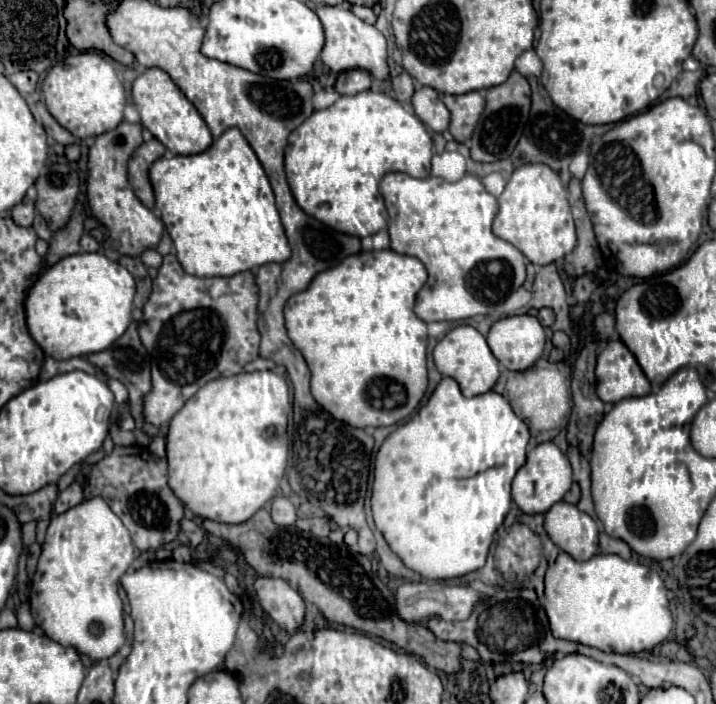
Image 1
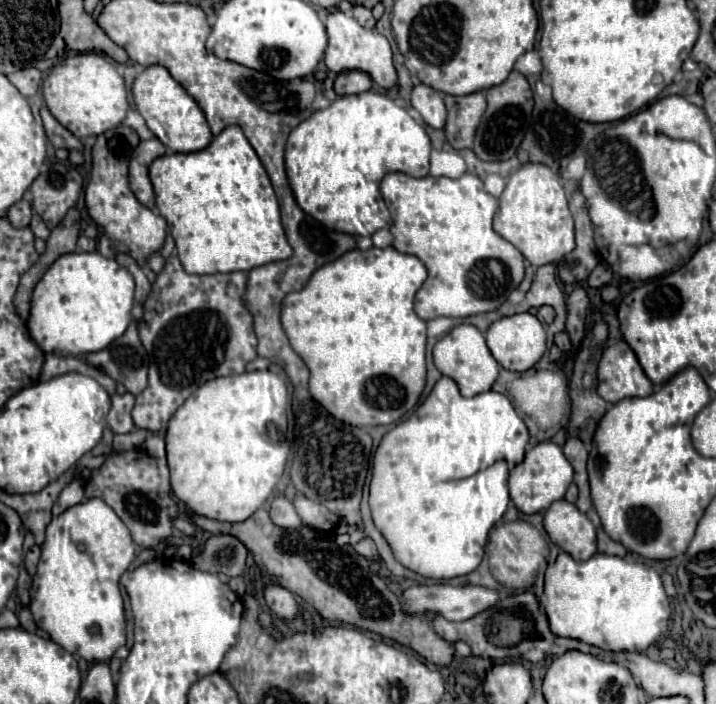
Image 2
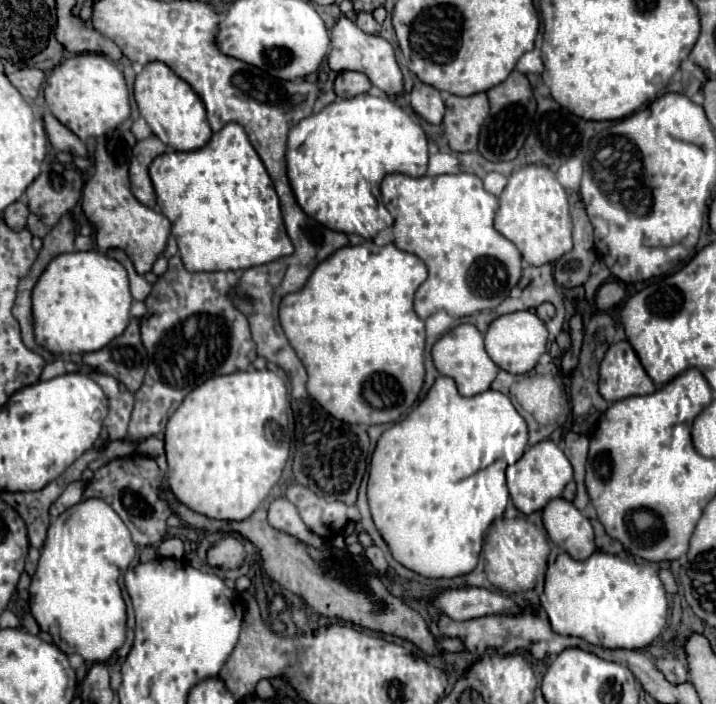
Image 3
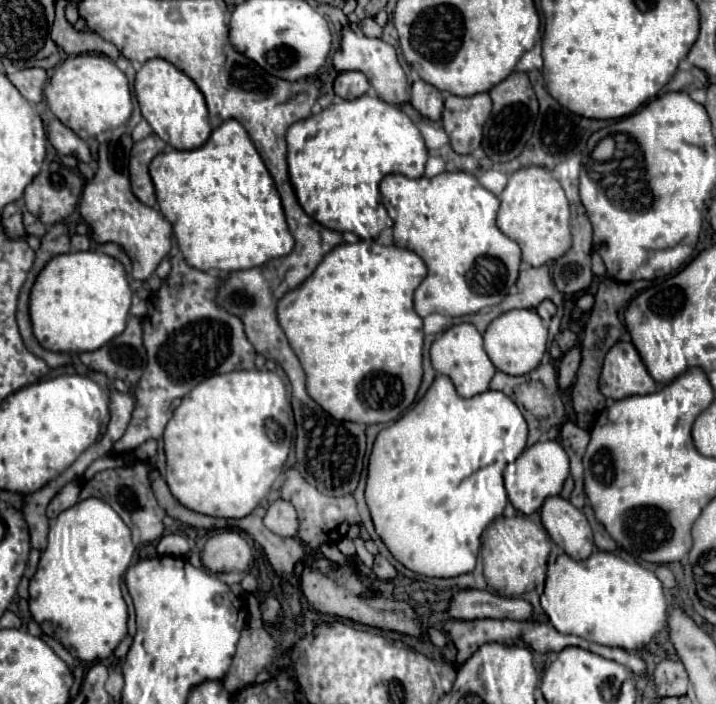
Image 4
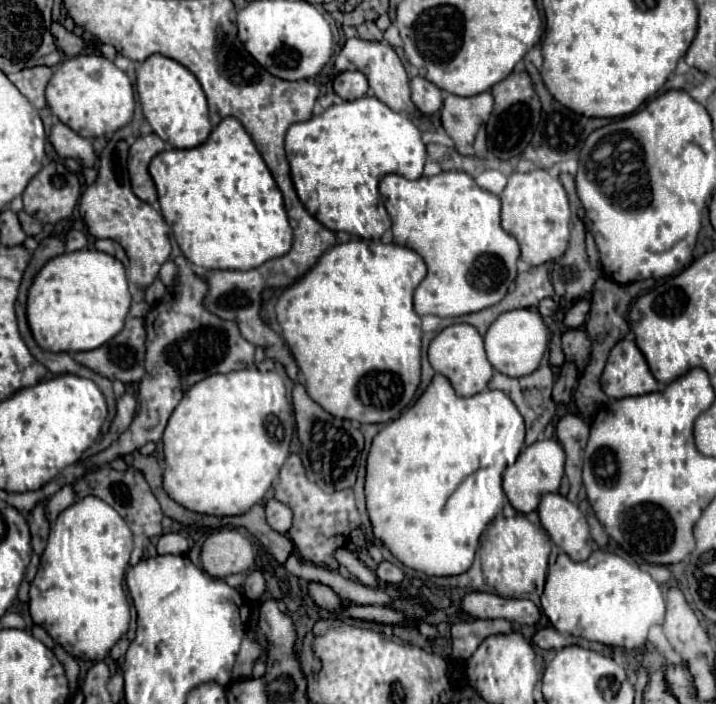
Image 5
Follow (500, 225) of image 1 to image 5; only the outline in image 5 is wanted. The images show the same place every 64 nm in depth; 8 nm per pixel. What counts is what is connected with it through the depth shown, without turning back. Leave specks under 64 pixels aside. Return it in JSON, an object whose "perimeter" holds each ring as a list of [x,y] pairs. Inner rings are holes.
{"perimeter":[[[536,168],[530,172],[514,172],[508,178],[504,192],[500,194],[502,200],[502,228],[514,236],[520,244],[522,260],[530,266],[540,266],[548,260],[560,258],[570,240],[570,206],[566,192],[558,178],[552,178],[548,170]]]}

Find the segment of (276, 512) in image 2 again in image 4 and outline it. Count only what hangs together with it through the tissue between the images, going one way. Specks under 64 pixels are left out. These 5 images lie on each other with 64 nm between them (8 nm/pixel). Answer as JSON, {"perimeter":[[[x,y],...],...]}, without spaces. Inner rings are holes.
{"perimeter":[[[278,498],[270,504],[264,524],[278,536],[294,538],[294,536],[298,536],[298,530],[300,530],[300,520],[296,516],[296,508],[292,508],[292,504],[288,504],[282,498]]]}

